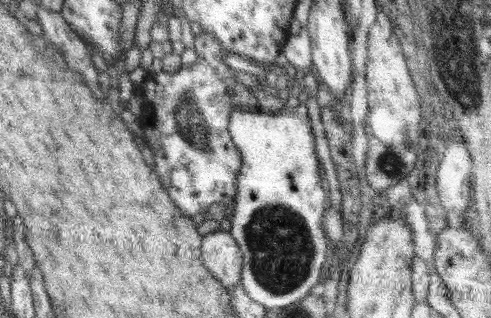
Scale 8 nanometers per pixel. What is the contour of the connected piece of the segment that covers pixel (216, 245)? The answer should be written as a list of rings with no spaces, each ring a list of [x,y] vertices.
[[[204,230],[201,240],[201,261],[229,292],[241,284],[243,254],[230,232]]]

